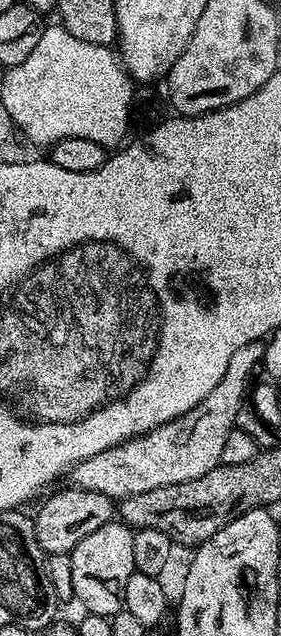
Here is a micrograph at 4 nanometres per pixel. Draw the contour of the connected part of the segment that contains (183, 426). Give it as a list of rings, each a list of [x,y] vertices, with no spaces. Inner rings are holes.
[[[255,340],[242,346],[242,350],[230,358],[226,374],[222,374],[222,382],[218,382],[218,386],[214,386],[214,390],[210,390],[210,394],[206,394],[194,410],[151,432],[102,450],[102,454],[94,454],[94,458],[86,458],[72,469],[71,483],[78,488],[98,490],[98,494],[106,494],[119,502],[134,494],[146,494],[146,490],[158,490],[162,486],[202,478],[202,474],[221,464],[222,446],[236,427],[238,410],[246,403],[244,391],[248,388],[248,379],[263,358],[264,344],[261,341]]]

